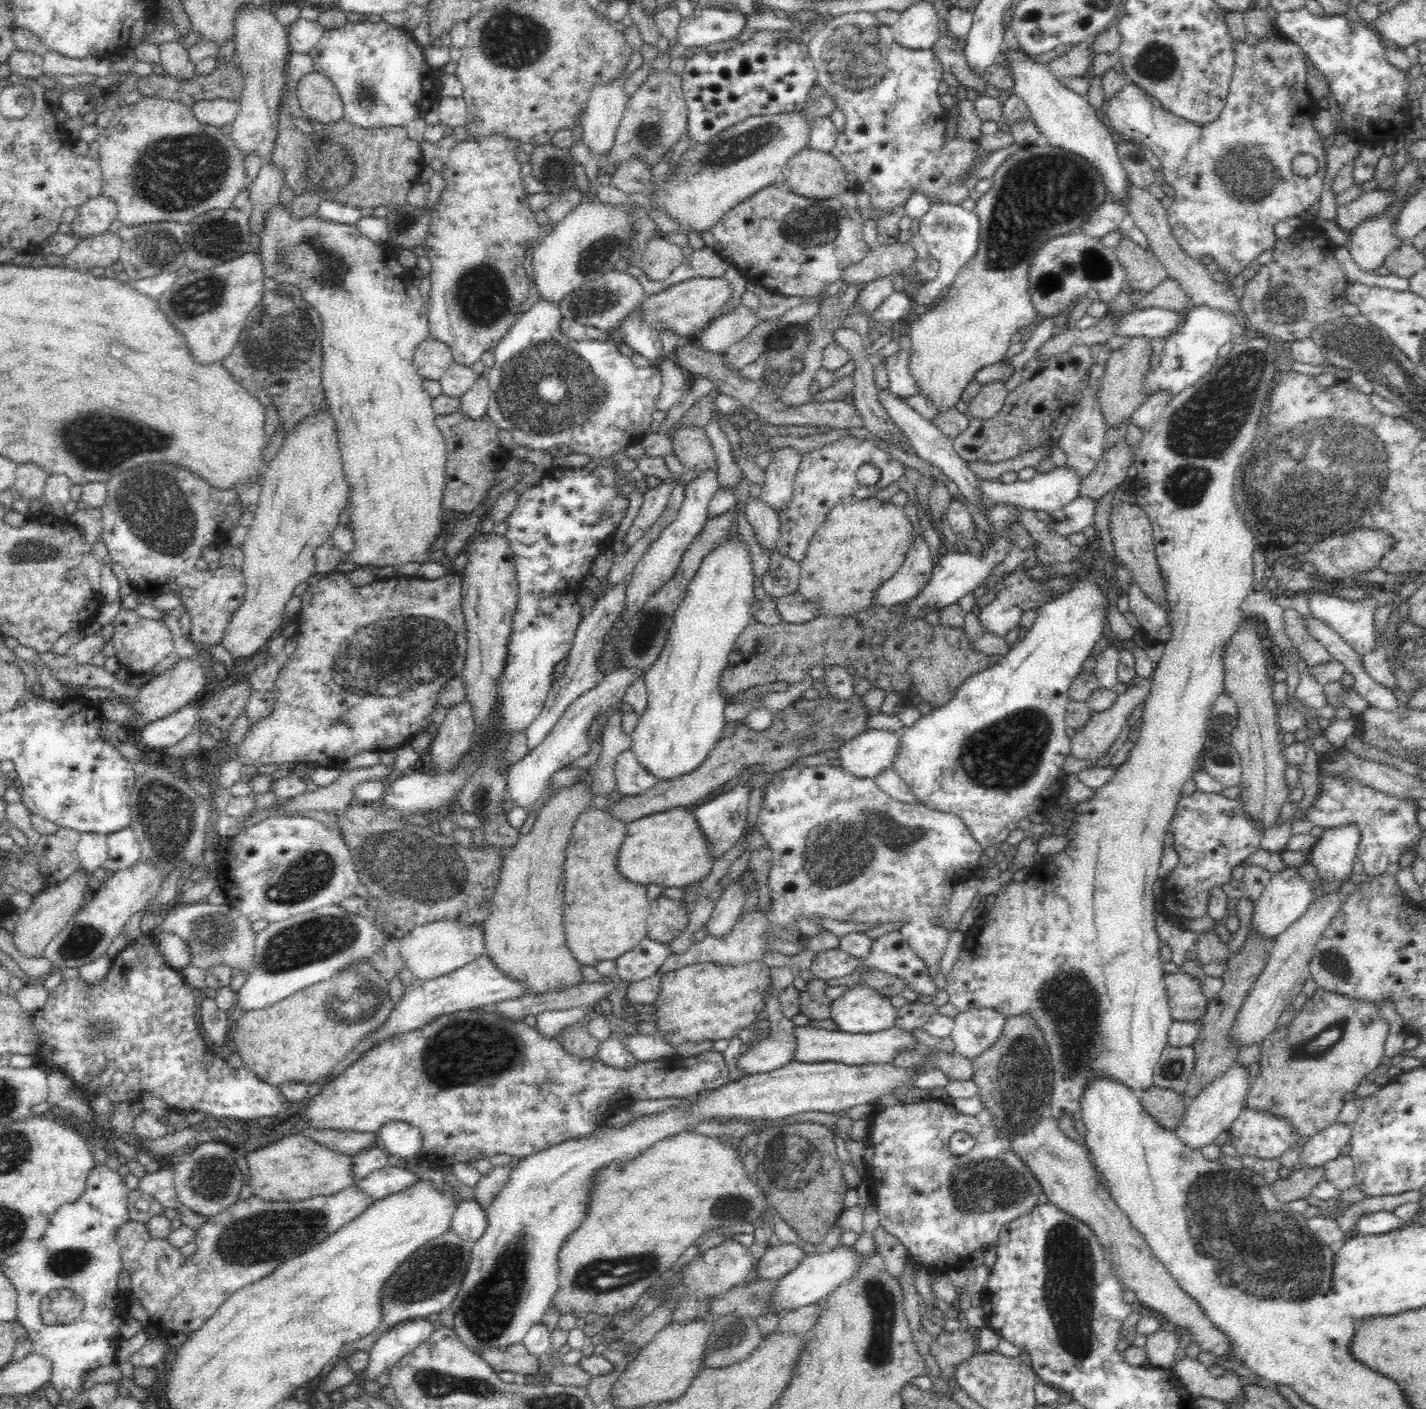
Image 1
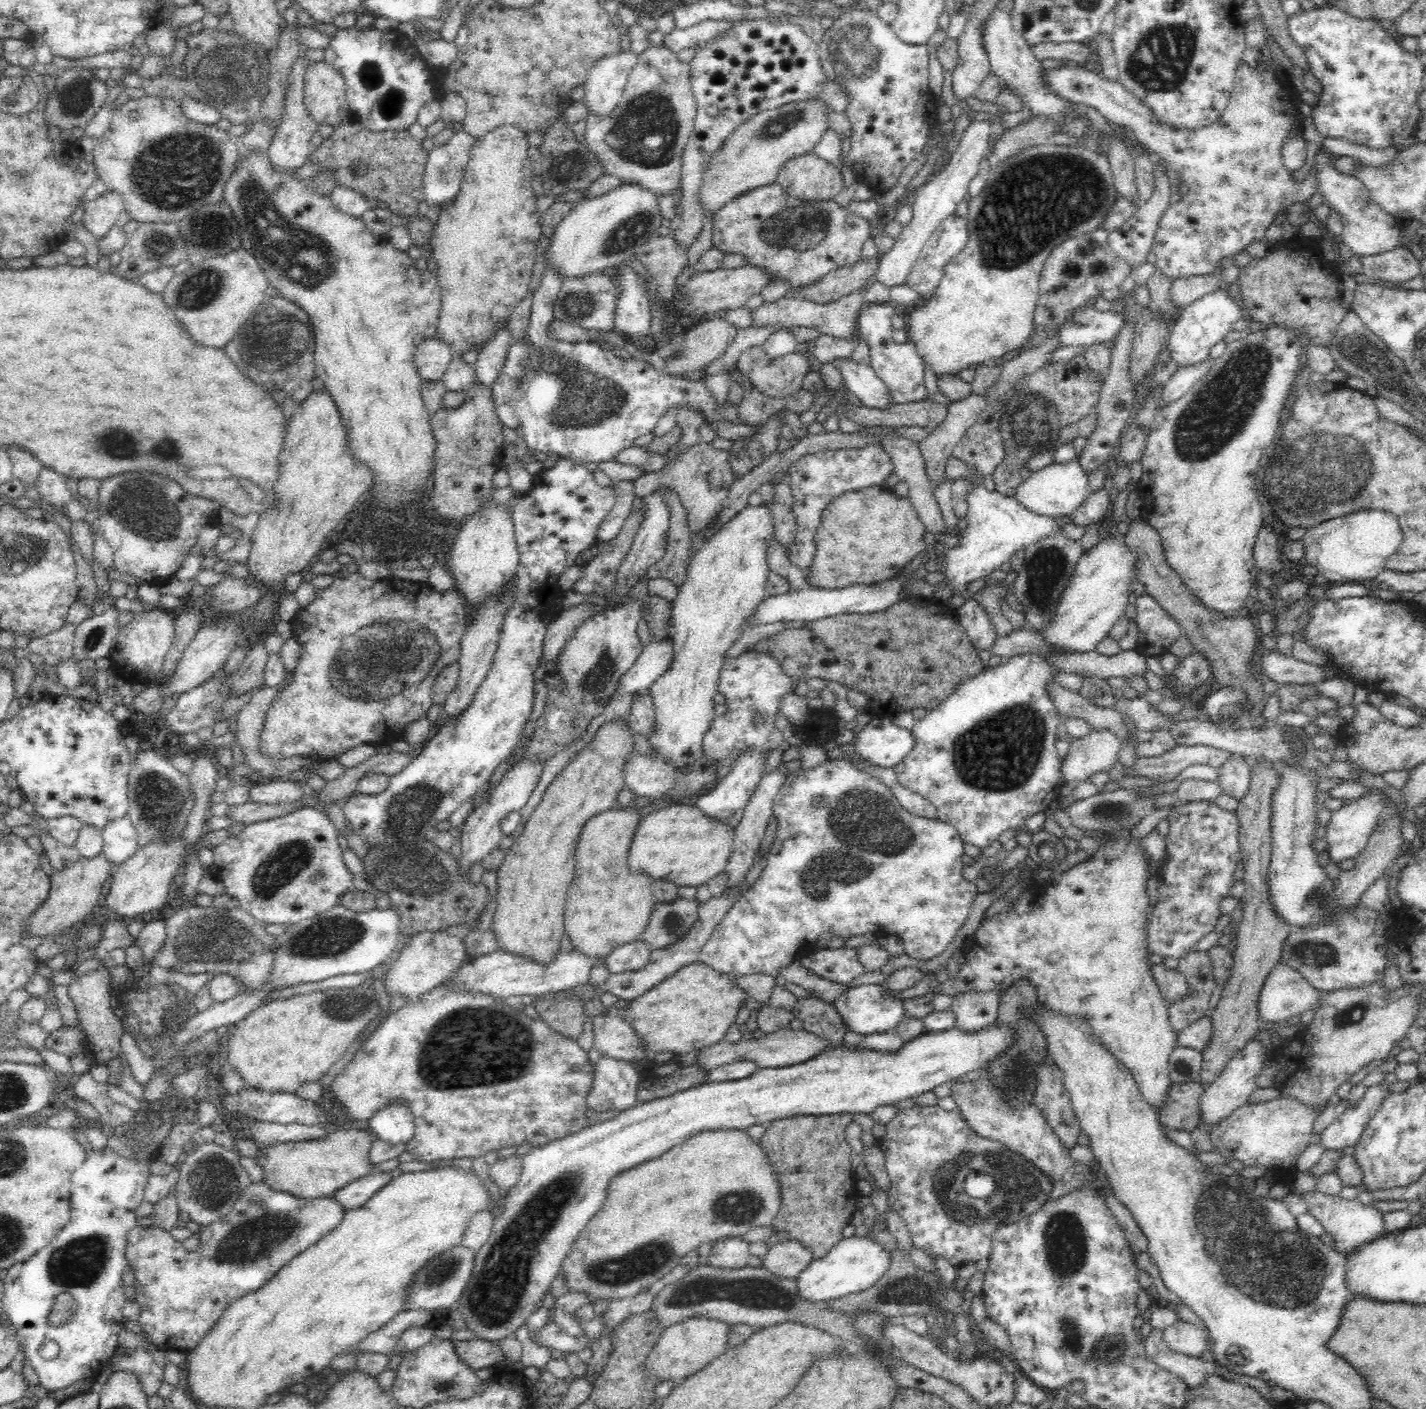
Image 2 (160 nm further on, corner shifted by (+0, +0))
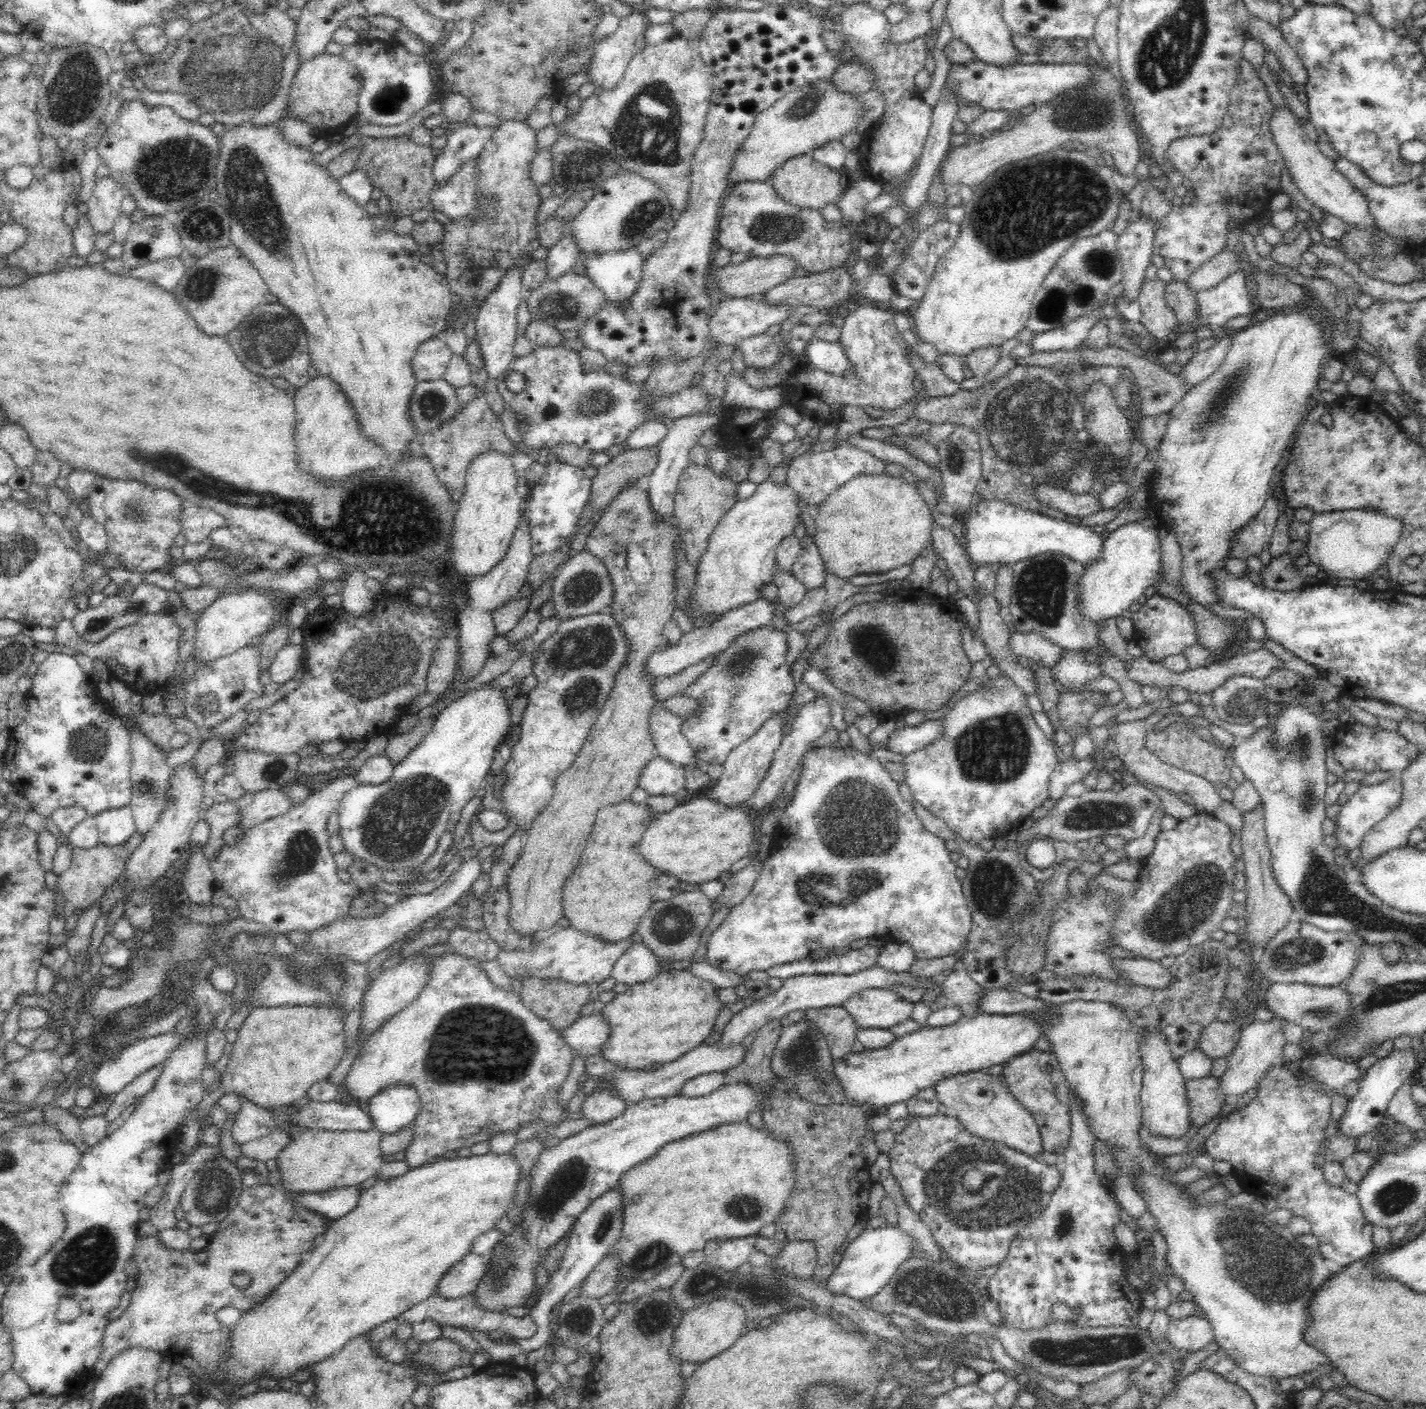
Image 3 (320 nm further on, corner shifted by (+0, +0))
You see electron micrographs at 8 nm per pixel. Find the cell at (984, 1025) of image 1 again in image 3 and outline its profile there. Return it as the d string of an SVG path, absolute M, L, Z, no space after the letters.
M964 968L950 970L941 984L949 1003L956 1005L964 1016L972 1017L979 1013L976 1002L982 994L982 987L970 979Z

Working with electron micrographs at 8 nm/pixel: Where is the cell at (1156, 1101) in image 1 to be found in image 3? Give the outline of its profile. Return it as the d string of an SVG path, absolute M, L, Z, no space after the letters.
M1210 1075L1187 1080L1185 1085L1192 1126L1198 1128L1220 1114L1222 1106L1226 1104L1226 1096L1221 1092L1219 1077Z

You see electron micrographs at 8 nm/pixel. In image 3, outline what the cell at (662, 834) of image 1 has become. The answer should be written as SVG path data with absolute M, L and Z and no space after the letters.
M706 796L683 802L672 808L669 812L658 813L644 832L637 846L637 852L642 858L652 864L658 872L673 874L678 880L701 884L708 880L716 879L721 872L730 871L731 866L752 852L753 845L757 842L759 822L755 820L752 812L745 807L730 807L728 804Z

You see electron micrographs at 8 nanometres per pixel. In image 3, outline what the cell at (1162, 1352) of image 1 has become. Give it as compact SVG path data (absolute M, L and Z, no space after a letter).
M1190 1315L1172 1319L1167 1338L1178 1350L1200 1350L1213 1342L1214 1329L1205 1318Z

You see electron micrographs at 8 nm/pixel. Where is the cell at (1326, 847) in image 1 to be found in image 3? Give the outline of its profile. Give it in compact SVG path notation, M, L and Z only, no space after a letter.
M1397 773L1379 784L1360 785L1358 791L1354 792L1347 802L1342 805L1338 816L1335 818L1336 825L1338 825L1338 832L1335 836L1340 841L1340 847L1346 848L1350 852L1357 850L1361 846L1364 836L1378 822L1384 820L1386 816L1389 816L1398 808L1402 801L1403 788L1401 777Z

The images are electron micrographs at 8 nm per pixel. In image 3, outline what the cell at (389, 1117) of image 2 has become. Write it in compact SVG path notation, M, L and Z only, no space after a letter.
M390 1084L368 1101L368 1114L374 1128L392 1134L413 1122L421 1100L410 1084Z

